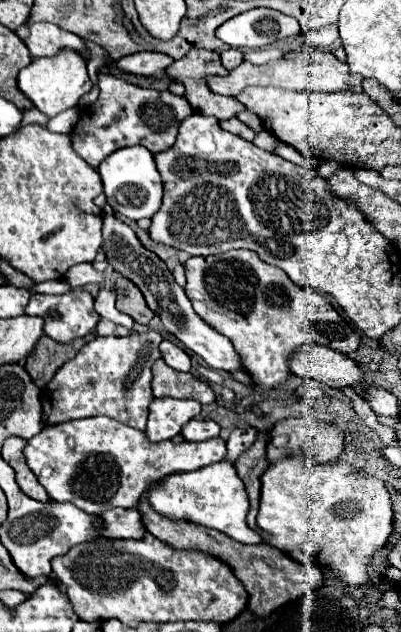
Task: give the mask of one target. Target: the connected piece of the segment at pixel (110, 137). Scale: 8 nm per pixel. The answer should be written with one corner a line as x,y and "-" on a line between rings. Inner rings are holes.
101,71
99,75
99,99
81,113
79,121
71,131
73,149
93,167
111,155
113,151
129,145
143,145
153,155
169,149
177,137
179,123
193,113
191,105
185,97
177,97
171,91
145,89
123,79
113,77
109,71

